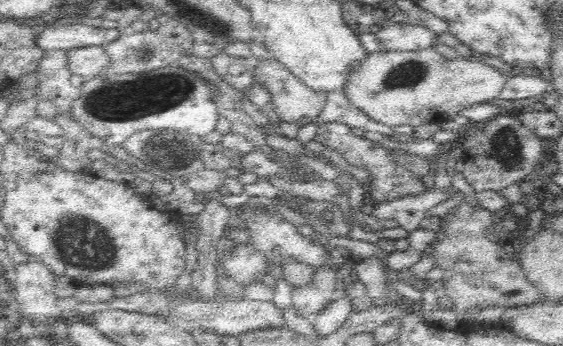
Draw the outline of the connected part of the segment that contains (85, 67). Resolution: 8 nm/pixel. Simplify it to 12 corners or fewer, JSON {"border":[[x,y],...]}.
{"border":[[102,46],[67,51],[71,74],[94,78],[109,64]]}

